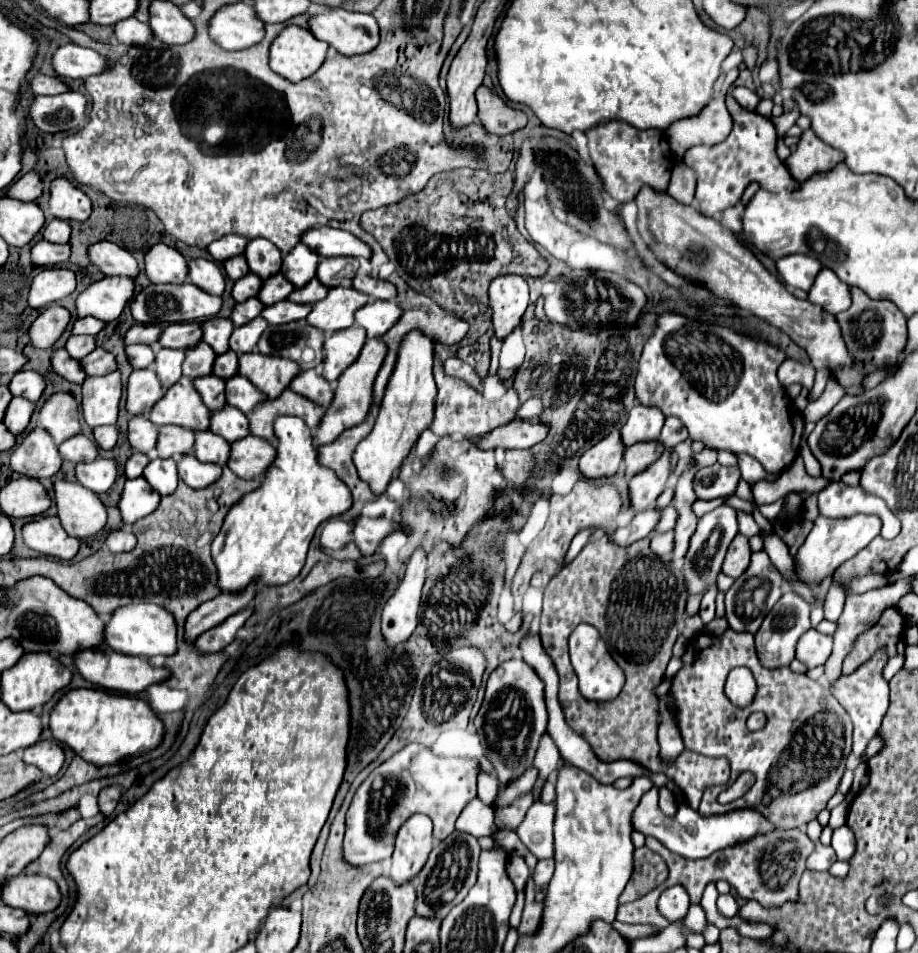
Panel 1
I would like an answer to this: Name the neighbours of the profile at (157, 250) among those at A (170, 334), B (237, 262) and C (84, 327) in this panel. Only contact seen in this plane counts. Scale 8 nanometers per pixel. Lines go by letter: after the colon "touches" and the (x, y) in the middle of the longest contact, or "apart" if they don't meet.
A: apart
B: apart
C: apart

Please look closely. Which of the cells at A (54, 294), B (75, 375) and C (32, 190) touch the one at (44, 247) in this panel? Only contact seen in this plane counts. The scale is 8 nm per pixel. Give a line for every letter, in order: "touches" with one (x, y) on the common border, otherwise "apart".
A: touches (54, 266)
B: apart
C: apart

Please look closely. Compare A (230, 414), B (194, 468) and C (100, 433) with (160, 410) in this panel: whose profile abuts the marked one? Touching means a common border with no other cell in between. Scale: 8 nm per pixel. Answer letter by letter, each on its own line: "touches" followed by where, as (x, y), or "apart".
A: touches (208, 420)
B: apart
C: apart

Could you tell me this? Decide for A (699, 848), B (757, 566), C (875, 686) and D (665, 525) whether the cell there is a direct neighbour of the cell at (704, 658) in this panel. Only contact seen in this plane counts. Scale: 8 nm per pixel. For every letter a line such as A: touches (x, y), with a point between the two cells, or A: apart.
A: touches (737, 809)
B: touches (741, 631)
C: touches (845, 712)
D: apart

